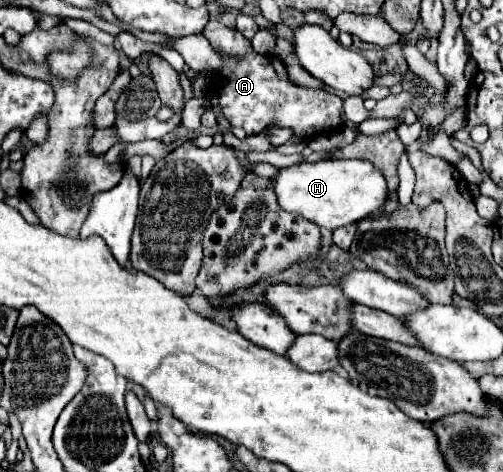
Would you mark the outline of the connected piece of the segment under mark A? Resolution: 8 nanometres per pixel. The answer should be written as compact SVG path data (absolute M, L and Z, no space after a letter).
M209 20L203 30L205 38L223 58L223 70L218 72L219 106L223 116L235 128L243 128L247 134L263 132L271 122L279 126L287 126L295 130L295 136L311 140L313 136L335 130L341 124L341 98L329 94L325 90L299 88L289 82L285 64L277 56L263 56L257 52L243 54L241 62L237 63L233 56L236 50L253 50L251 42L237 30L223 26L219 20Z

